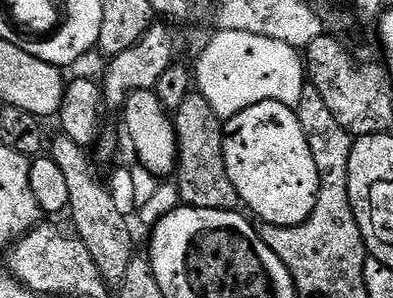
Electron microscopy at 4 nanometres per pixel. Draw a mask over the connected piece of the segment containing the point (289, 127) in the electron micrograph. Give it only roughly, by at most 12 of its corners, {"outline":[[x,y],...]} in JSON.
{"outline":[[296,110],[224,120],[227,173],[263,223],[315,209],[319,173]]}

